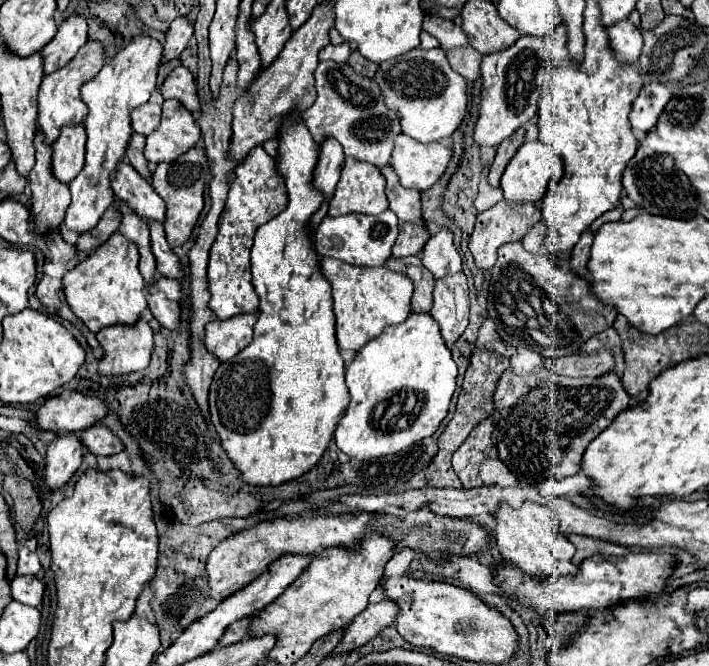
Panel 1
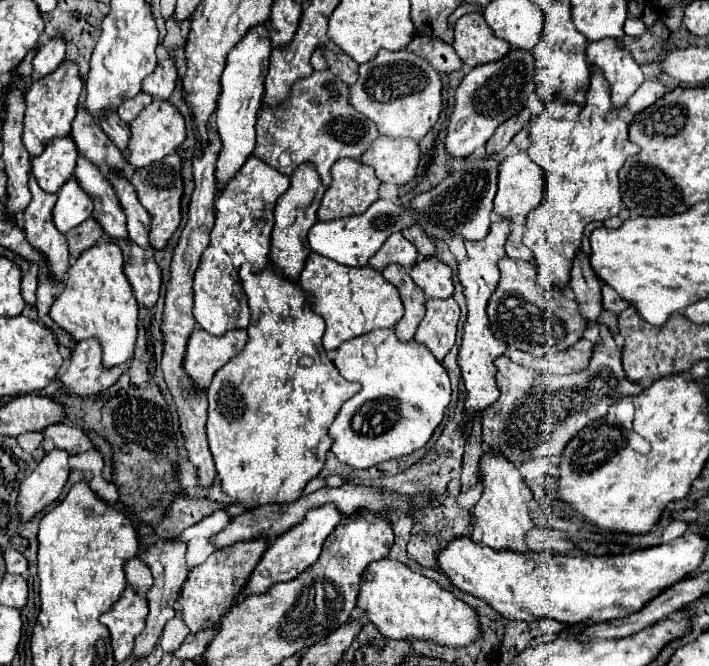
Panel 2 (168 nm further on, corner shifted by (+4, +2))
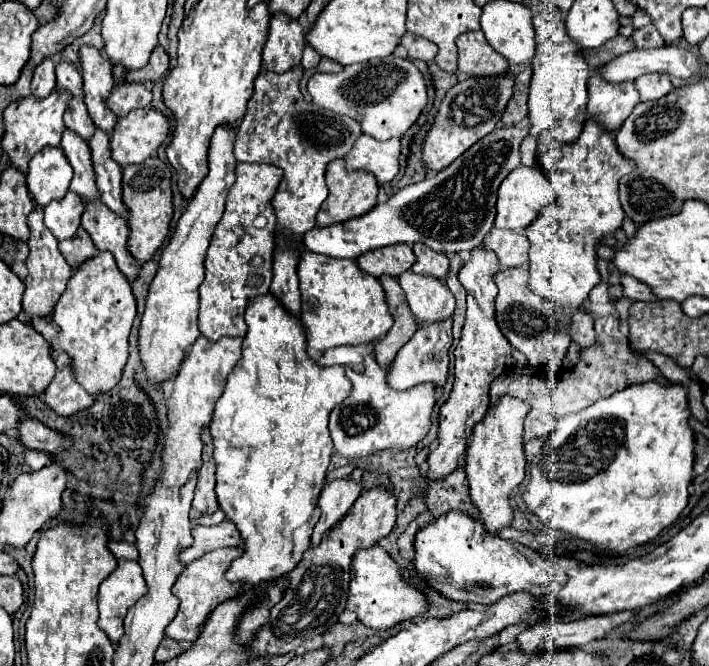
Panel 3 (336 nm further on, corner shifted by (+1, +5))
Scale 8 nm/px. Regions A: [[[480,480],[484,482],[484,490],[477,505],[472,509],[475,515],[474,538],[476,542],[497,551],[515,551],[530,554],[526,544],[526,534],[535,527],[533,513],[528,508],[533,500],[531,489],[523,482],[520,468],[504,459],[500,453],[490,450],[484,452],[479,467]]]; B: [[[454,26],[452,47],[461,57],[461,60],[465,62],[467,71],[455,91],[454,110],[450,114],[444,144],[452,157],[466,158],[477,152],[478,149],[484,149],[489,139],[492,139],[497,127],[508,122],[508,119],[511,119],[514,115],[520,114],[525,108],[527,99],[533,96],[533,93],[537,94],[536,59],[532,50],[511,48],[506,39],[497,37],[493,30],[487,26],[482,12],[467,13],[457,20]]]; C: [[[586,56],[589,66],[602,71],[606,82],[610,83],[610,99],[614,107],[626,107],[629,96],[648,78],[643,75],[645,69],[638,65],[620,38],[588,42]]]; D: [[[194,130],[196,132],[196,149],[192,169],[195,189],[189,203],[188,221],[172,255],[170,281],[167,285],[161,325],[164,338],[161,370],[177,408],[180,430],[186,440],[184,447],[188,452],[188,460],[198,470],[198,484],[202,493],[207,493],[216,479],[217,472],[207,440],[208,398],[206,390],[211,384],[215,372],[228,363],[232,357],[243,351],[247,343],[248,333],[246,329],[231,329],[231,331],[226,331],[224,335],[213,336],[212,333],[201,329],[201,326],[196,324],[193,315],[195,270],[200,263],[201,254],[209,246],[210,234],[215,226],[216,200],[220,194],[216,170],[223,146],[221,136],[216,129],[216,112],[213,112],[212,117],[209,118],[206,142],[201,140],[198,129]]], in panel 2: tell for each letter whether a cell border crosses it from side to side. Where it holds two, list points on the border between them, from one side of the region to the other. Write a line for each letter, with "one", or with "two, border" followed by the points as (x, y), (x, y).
A: one
B: two, border (512, 48), (499, 58), (482, 62), (467, 69)
C: one
D: two, border (197, 325), (190, 333), (186, 343), (182, 367), (197, 389), (206, 389)

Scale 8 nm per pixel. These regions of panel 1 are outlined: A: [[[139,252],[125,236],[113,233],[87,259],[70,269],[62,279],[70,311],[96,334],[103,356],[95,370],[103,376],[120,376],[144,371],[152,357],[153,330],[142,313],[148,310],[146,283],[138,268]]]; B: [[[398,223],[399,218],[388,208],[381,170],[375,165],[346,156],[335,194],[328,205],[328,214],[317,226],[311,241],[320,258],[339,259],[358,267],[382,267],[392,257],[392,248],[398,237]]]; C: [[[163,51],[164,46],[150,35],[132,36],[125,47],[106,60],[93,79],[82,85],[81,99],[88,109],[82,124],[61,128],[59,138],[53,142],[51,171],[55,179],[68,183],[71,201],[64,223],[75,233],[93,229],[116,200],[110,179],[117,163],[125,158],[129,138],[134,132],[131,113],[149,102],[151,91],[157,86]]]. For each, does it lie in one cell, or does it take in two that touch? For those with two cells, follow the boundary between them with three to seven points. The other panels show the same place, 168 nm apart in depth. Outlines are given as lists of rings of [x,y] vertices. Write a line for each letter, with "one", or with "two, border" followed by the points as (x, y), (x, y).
A: two, border (141, 318), (130, 325), (113, 324), (105, 326), (96, 334)
B: two, border (388, 208), (378, 214), (348, 212), (337, 216), (327, 215)
C: two, border (82, 123), (86, 135), (84, 163), (79, 172), (68, 183)

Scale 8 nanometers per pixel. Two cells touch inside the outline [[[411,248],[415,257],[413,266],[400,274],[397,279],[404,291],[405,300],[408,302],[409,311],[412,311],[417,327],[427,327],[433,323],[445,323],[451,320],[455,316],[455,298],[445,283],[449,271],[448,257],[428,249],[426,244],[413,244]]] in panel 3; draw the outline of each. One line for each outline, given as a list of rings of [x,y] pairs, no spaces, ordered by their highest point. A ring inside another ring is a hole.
[[[413,244],[411,248],[415,261],[413,261],[410,270],[414,274],[445,282],[449,271],[448,257],[445,254],[439,254],[435,250],[428,249],[426,244]]]
[[[406,270],[397,277],[417,327],[445,323],[455,316],[455,298],[445,282]]]

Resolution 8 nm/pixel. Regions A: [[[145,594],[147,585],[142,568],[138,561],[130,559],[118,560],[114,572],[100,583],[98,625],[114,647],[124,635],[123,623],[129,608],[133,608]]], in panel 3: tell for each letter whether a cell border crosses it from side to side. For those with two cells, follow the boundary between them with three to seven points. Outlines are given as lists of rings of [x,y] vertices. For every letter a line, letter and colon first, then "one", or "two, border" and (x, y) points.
A: one

